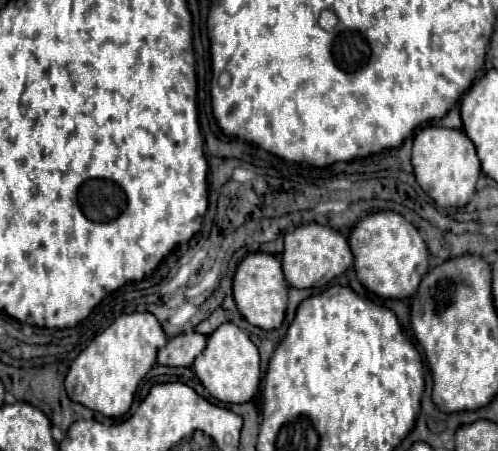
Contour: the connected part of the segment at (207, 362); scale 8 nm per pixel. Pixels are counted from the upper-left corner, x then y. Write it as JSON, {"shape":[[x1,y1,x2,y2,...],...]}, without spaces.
{"shape":[[226,321,212,335,208,335,206,349,196,357,192,369,206,387,206,391,222,403,252,401,260,387,260,357,258,349,240,327]]}

